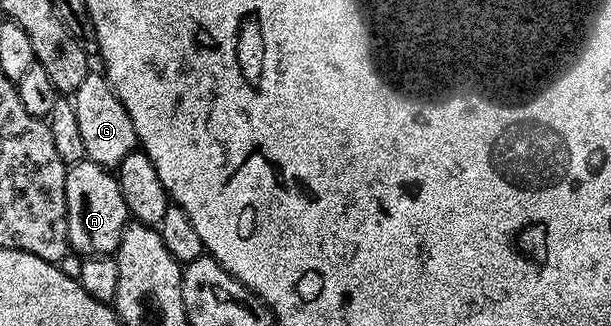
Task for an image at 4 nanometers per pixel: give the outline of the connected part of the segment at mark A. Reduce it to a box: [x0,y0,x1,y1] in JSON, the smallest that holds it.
[64,159,130,255]

